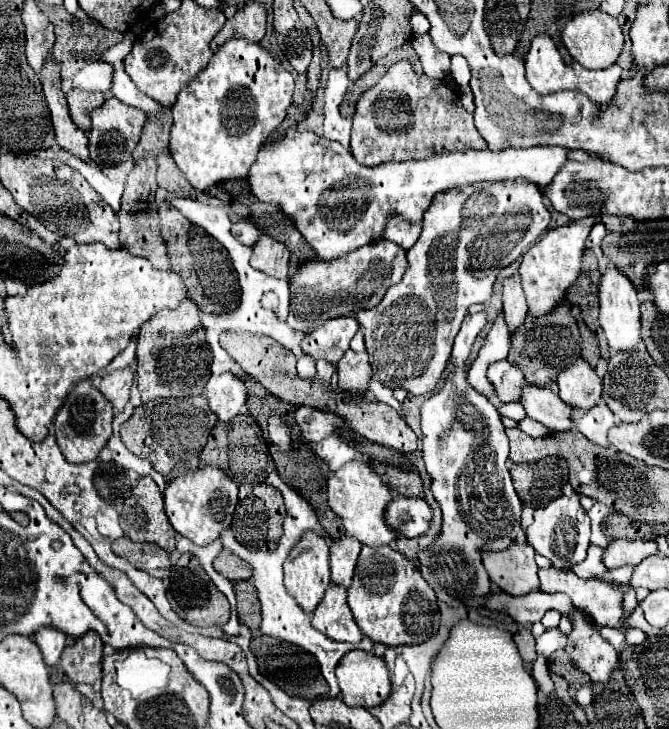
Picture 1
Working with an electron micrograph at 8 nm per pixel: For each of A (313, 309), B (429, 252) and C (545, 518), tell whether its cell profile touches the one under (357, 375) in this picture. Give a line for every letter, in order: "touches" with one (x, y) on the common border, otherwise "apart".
A: apart
B: touches (368, 361)
C: apart

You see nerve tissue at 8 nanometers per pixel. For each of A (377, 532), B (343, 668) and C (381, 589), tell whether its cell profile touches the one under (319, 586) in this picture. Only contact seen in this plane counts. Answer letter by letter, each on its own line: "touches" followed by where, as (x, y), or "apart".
A: apart
B: apart
C: apart

